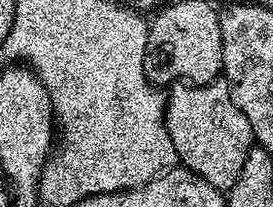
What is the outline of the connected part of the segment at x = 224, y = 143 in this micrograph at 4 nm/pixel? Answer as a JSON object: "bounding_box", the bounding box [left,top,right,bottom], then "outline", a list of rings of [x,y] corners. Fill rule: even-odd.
{"bounding_box":[165,79,255,191],"outline":[[[216,79],[207,85],[175,83],[170,86],[169,92],[165,97],[165,120],[169,139],[173,139],[173,147],[179,156],[179,165],[191,170],[201,179],[205,179],[205,183],[220,191],[231,189],[233,183],[237,183],[237,175],[241,175],[241,166],[245,164],[245,155],[253,147],[255,136],[249,127],[249,119],[241,115],[241,107],[233,103],[231,88],[226,80]]]}

